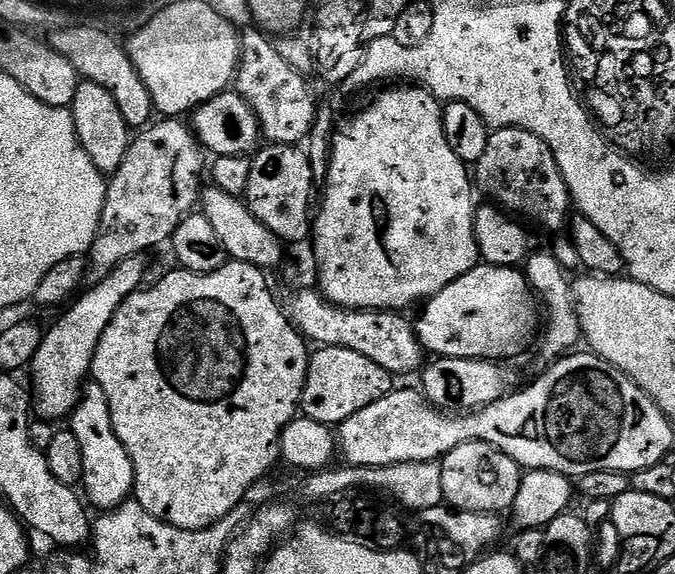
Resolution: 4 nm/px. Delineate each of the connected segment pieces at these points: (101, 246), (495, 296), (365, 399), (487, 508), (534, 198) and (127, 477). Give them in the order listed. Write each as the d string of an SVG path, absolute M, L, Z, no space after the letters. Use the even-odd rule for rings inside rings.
M157 119L149 123L137 136L140 137L137 140L135 137L129 143L126 158L122 158L122 166L118 166L118 170L111 173L108 180L106 202L102 206L96 237L86 253L86 276L92 282L106 278L106 274L110 274L110 270L114 270L114 266L118 266L122 258L139 256L156 249L163 240L171 240L176 227L197 207L202 195L200 175L203 172L205 175L206 172L206 152L183 119Z
M481 262L423 301L414 327L425 353L433 357L508 362L511 356L522 355L535 336L537 339L536 308L538 312L538 297L519 267Z
M317 347L308 357L308 373L304 389L300 395L299 411L307 419L339 426L350 418L350 414L358 414L358 410L366 410L370 402L378 402L378 398L388 395L394 388L394 377L391 372L382 370L378 362L370 362L363 354L354 354L354 350L345 348Z
M481 440L459 444L450 454L439 461L442 474L442 494L453 509L462 512L495 512L504 514L509 511L518 498L518 486L522 469L520 465L502 450Z
M498 128L489 135L486 151L474 166L474 184L479 191L481 188L486 195L493 196L505 213L533 220L548 232L560 232L563 228L565 231L569 227L574 205L566 178L562 178L550 146L526 130Z
M92 382L85 387L78 406L72 411L70 423L70 430L74 438L78 438L78 447L82 449L82 492L87 503L93 509L100 508L96 510L117 508L133 495L134 466L126 446L122 446L114 430L114 422L110 418L110 402L106 402L106 394L100 384Z

